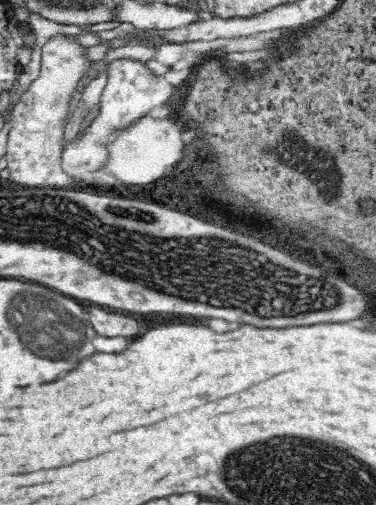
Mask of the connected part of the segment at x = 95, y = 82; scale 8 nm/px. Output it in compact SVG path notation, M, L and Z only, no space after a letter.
M102 68L95 78L88 81L88 85L81 96L77 108L71 113L71 117L68 119L68 126L64 130L64 144L66 140L72 140L76 134L78 134L79 126L84 117L94 108L94 106L100 103L100 97L102 91L107 85L108 73Z

